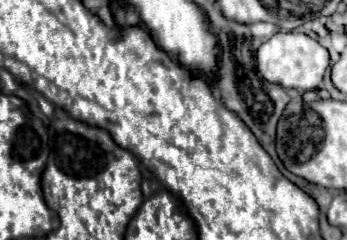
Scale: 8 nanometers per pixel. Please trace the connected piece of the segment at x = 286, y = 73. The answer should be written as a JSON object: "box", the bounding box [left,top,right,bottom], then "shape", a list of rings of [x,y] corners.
{"box":[256,31,330,91],"shape":[[[290,31],[290,33],[276,33],[266,43],[262,43],[256,61],[258,61],[258,73],[266,81],[280,83],[286,89],[294,87],[298,91],[306,91],[306,89],[316,89],[322,83],[324,73],[330,65],[330,55],[318,41],[310,39],[304,33]]]}

